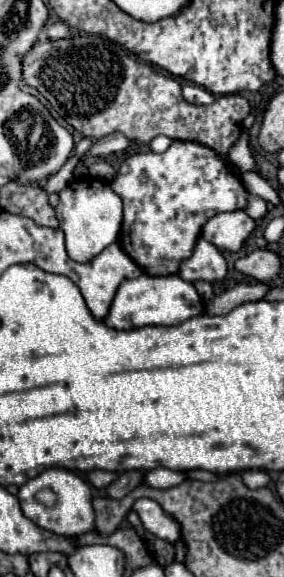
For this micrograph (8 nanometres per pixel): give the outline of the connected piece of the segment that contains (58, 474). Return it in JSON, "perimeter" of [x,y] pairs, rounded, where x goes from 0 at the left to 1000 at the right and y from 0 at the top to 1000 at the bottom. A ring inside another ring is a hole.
{"perimeter":[[[208,809],[151,816],[137,827],[95,834],[67,847],[67,868],[74,868],[74,882],[81,882],[88,896],[109,896],[109,903],[123,903],[144,917],[165,917],[180,924],[201,924],[222,931],[271,931],[271,927],[292,927],[292,924],[313,924],[335,917],[335,886],[320,875],[320,847],[257,816],[208,813]],[[165,844],[201,858],[201,868],[187,879],[165,879],[123,865],[130,851],[165,847]]]}

